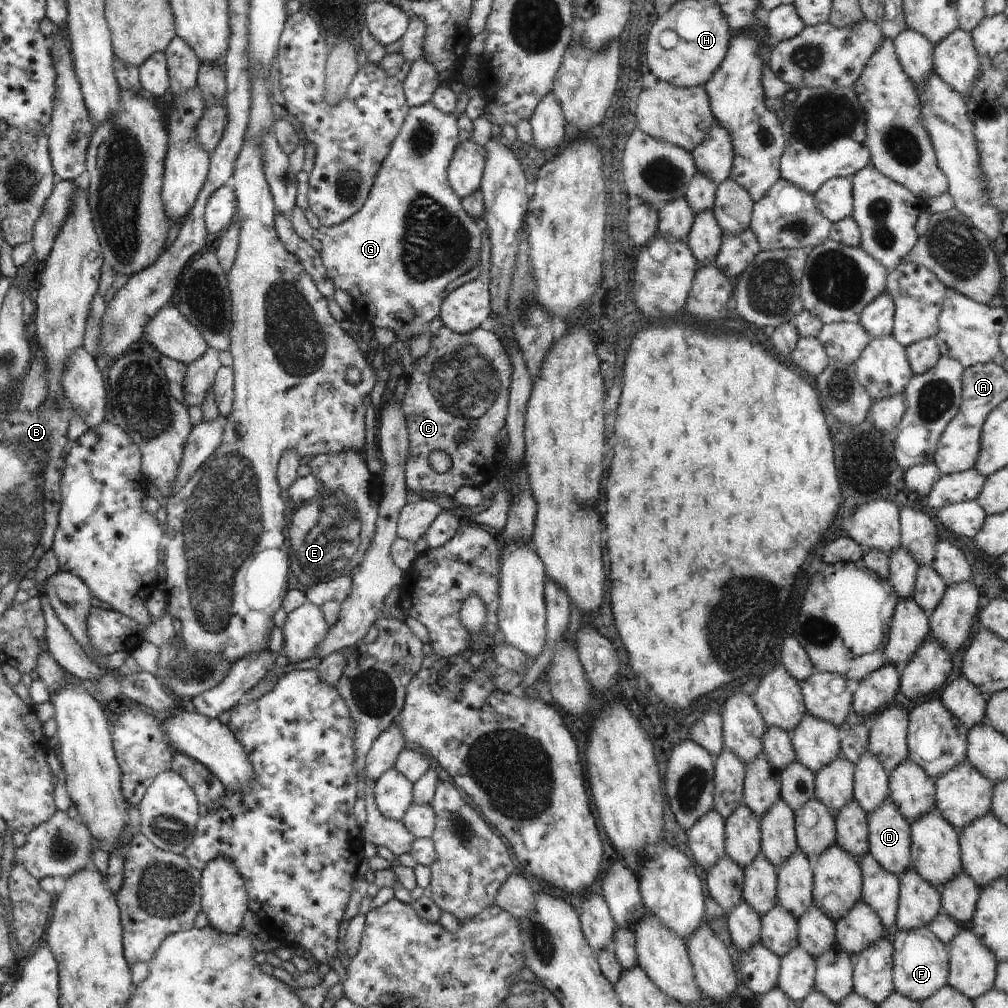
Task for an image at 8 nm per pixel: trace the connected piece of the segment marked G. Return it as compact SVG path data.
M430 101L423 106L410 107L408 116L406 116L402 128L400 128L400 132L398 132L398 135L394 138L390 151L378 170L374 185L370 190L366 203L360 210L358 210L357 214L354 214L351 218L348 218L348 220L341 224L326 227L320 226L321 224L317 216L309 208L303 211L310 226L318 229L313 230L313 239L309 244L318 252L318 254L320 254L322 264L324 264L324 268L326 268L328 280L330 280L332 286L334 286L334 291L342 290L349 294L354 302L354 312L362 319L362 323L364 323L366 327L388 328L388 330L392 330L392 332L396 334L398 341L406 343L409 348L410 340L413 337L428 331L431 322L440 315L442 304L448 294L448 284L453 280L456 280L459 276L470 272L470 270L480 263L480 248L482 248L482 231L480 223L474 222L474 220L466 214L466 210L462 208L462 199L454 194L454 190L450 188L450 182L448 182L448 166L450 165L450 160L453 158L457 145L459 144L459 130L456 120L457 119L453 114L444 114L444 112L440 112L434 104L430 104Z

